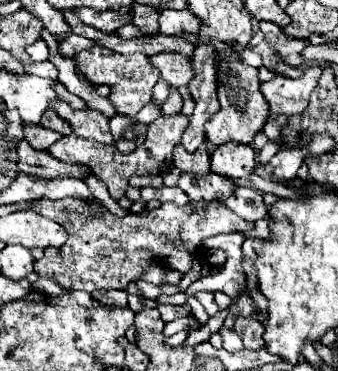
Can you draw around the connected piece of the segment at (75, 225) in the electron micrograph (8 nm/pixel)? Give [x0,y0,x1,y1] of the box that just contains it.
[32,198,254,293]

